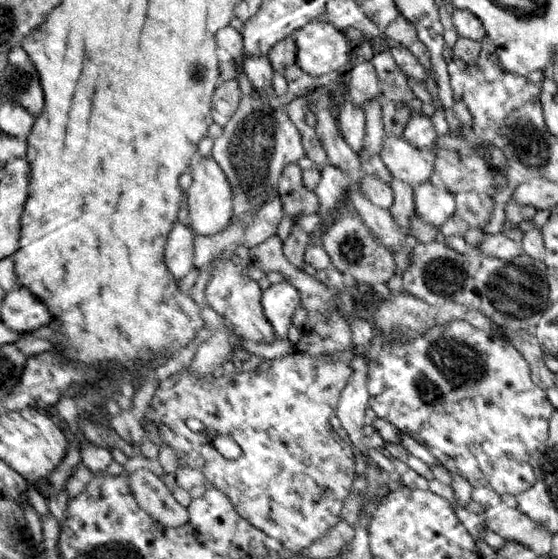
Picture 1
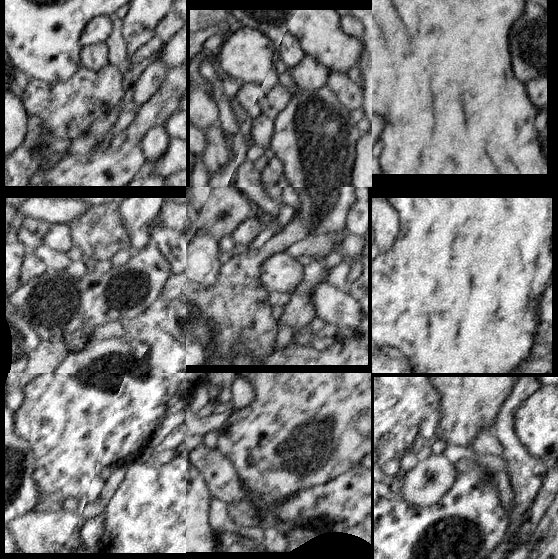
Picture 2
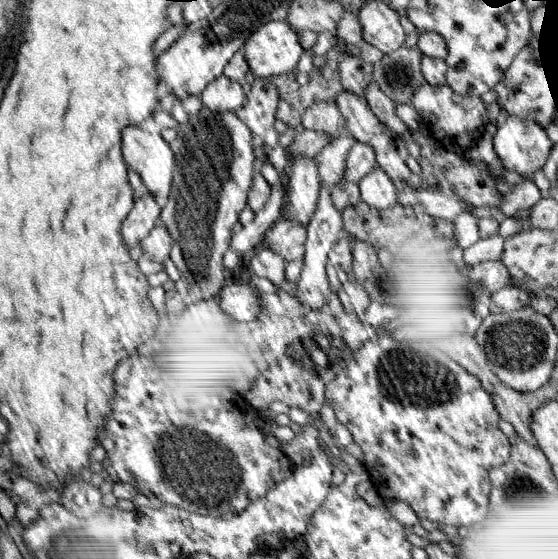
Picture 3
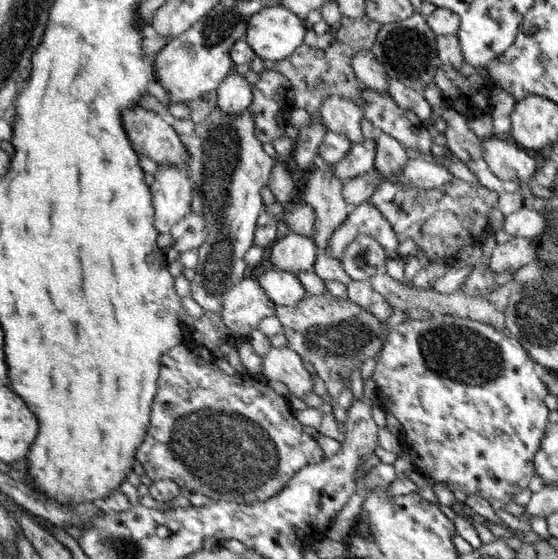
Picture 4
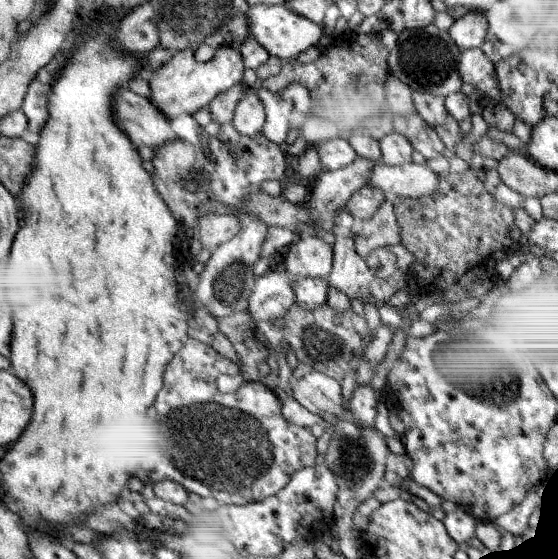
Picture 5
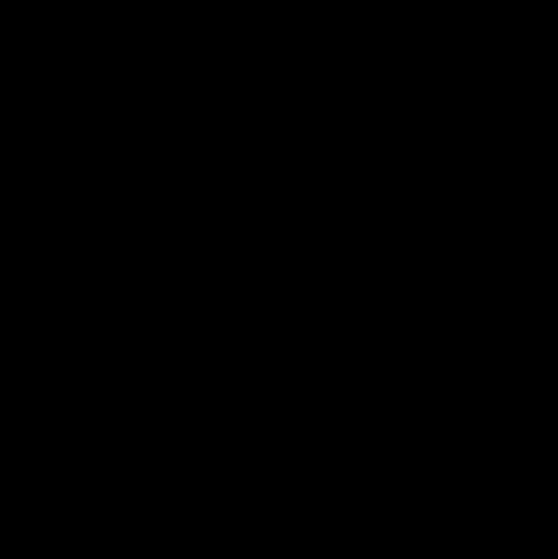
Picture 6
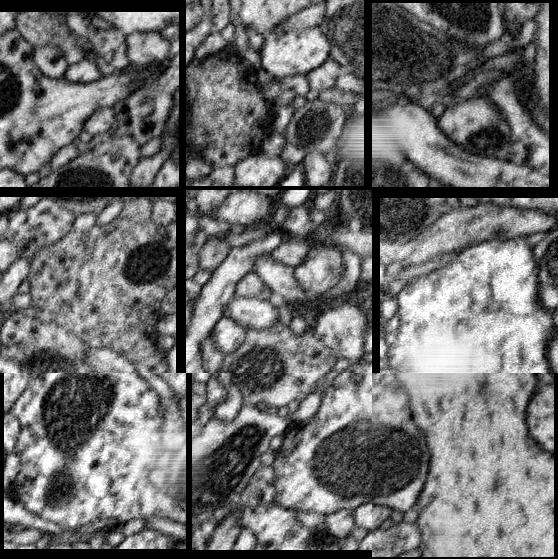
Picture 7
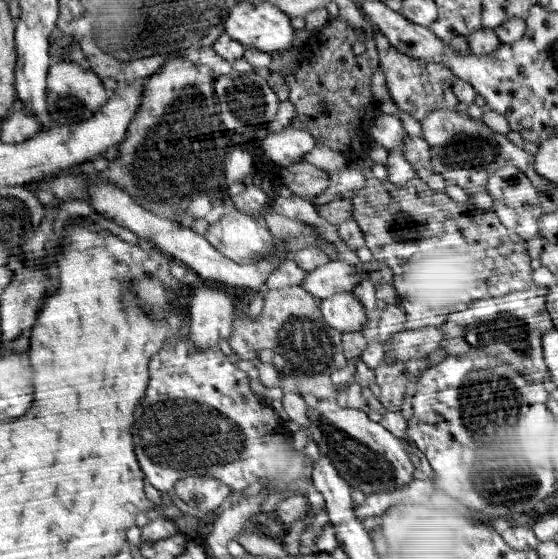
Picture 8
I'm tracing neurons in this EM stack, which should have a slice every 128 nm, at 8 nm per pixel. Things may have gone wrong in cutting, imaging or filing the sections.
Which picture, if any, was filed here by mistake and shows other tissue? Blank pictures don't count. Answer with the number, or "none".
none

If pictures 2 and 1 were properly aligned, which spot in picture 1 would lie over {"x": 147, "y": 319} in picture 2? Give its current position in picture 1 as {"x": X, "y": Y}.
{"x": 423, "y": 307}

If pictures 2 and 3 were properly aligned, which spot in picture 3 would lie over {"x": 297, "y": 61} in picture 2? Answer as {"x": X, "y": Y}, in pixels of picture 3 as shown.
{"x": 234, "y": 75}

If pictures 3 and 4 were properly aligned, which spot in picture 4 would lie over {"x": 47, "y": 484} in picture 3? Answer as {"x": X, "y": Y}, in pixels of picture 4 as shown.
{"x": 87, "y": 482}

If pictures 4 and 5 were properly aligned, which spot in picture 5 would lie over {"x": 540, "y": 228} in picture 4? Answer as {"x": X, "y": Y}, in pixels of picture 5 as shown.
{"x": 553, "y": 241}

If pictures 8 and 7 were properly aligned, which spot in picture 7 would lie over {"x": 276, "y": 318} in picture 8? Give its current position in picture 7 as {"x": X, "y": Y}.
{"x": 287, "y": 348}

